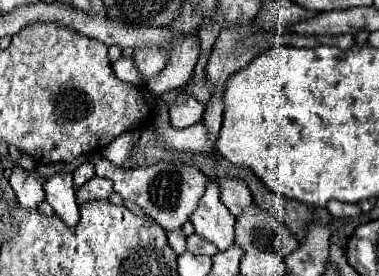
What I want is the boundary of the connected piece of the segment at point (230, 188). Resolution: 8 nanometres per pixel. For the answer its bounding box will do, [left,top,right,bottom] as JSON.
[220,178,254,216]

